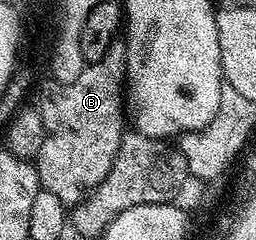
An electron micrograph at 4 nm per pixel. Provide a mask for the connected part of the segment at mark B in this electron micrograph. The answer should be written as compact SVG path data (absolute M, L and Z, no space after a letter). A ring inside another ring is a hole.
M125 37L115 38L108 52L98 62L87 64L80 76L72 80L72 84L60 84L47 81L42 95L36 102L36 108L44 120L44 144L40 144L40 152L36 159L38 168L38 185L41 189L52 192L68 208L78 206L108 176L108 168L116 160L116 152L122 143L124 127L124 87L126 84L126 40Z

